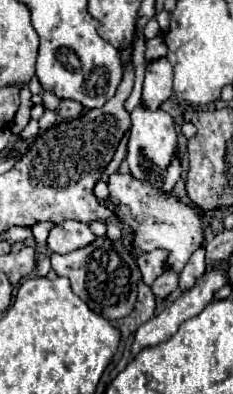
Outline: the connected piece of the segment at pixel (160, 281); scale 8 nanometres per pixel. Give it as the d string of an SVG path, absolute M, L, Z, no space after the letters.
M167 269L163 275L159 275L155 279L155 283L151 285L151 289L153 289L153 293L157 297L167 297L167 295L171 295L177 289L177 283L179 283L179 273Z

